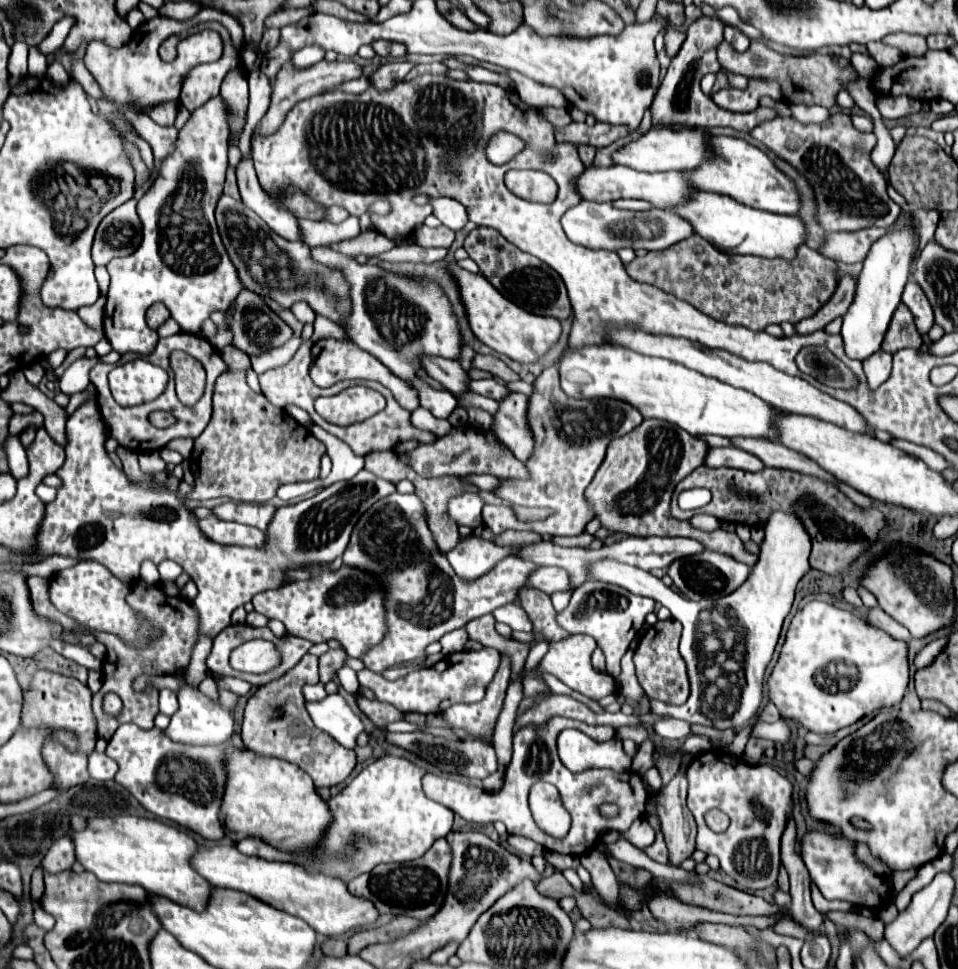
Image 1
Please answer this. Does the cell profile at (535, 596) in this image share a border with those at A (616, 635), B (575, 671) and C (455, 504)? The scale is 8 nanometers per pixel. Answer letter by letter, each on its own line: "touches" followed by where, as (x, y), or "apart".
A: touches (558, 626)
B: touches (559, 640)
C: apart

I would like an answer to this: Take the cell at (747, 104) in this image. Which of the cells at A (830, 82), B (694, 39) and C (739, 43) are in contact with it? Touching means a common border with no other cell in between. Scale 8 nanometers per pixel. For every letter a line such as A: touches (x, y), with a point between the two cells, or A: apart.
A: touches (773, 79)
B: touches (730, 109)
C: apart

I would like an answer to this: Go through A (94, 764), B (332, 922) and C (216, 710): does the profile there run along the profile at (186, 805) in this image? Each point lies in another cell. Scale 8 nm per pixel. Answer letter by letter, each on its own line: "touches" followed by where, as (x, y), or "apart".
A: touches (115, 761)
B: touches (215, 841)
C: touches (189, 744)

